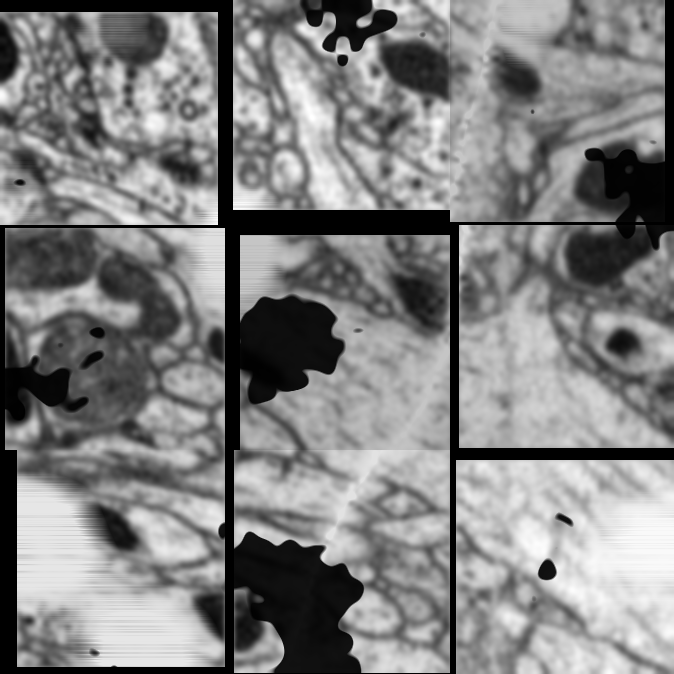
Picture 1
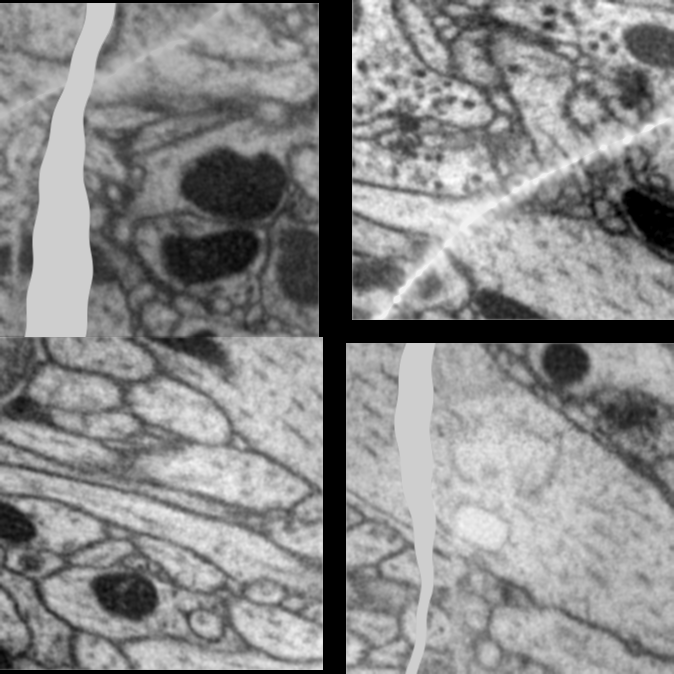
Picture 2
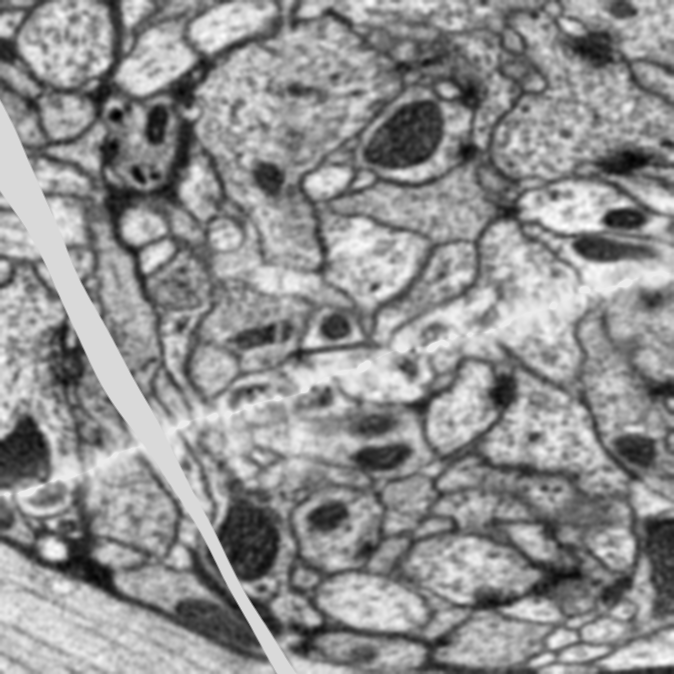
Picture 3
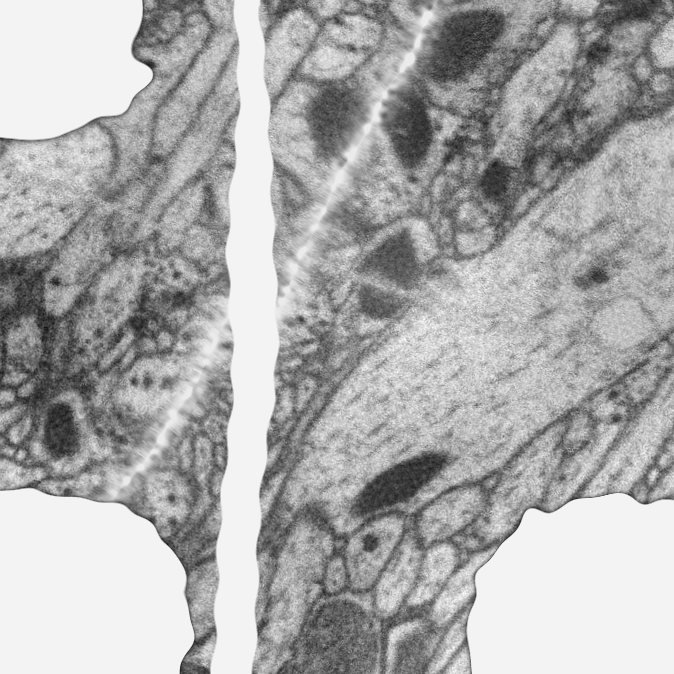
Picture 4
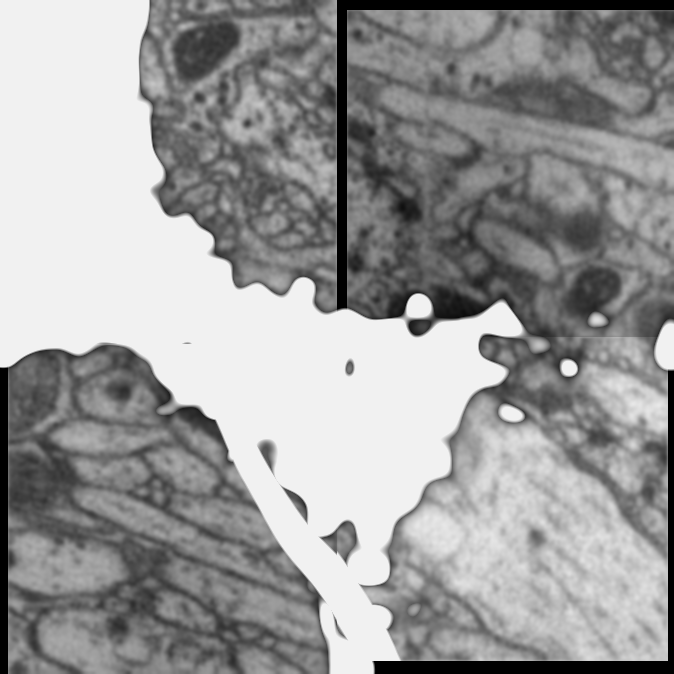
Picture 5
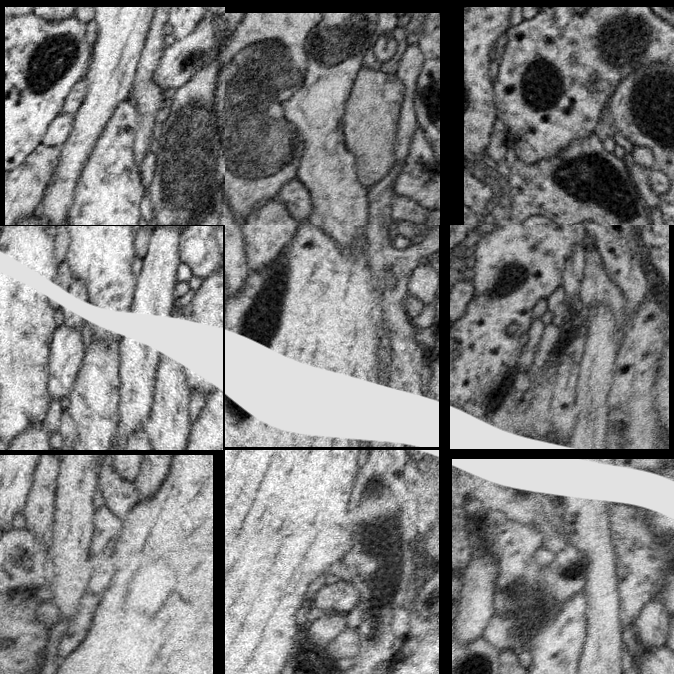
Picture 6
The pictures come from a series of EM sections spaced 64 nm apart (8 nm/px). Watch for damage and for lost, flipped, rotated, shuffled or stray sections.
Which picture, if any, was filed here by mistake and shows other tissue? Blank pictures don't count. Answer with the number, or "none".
3

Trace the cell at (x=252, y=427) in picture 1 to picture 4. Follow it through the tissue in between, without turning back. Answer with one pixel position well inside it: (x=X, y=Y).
(x=455, y=510)

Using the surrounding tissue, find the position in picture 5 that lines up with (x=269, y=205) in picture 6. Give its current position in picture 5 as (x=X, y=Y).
(x=90, y=389)

